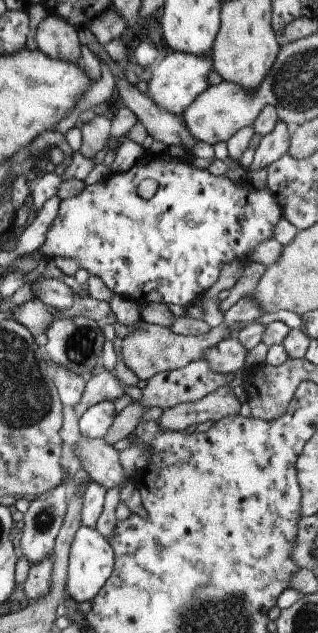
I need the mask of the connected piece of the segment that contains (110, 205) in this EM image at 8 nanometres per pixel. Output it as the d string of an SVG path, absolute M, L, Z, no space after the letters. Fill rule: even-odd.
M146 155L126 173L112 173L104 181L86 185L78 195L60 201L60 209L52 219L48 233L38 247L40 257L76 259L80 269L102 279L114 293L138 305L180 305L190 307L198 303L208 287L214 287L220 269L232 263L250 263L248 255L264 241L274 239L274 227L284 217L276 193L266 189L252 189L244 175L214 175L208 169L196 169L186 161L176 161L164 155ZM142 179L154 179L158 189L150 201L136 195L136 185ZM236 179L244 183L236 185Z

